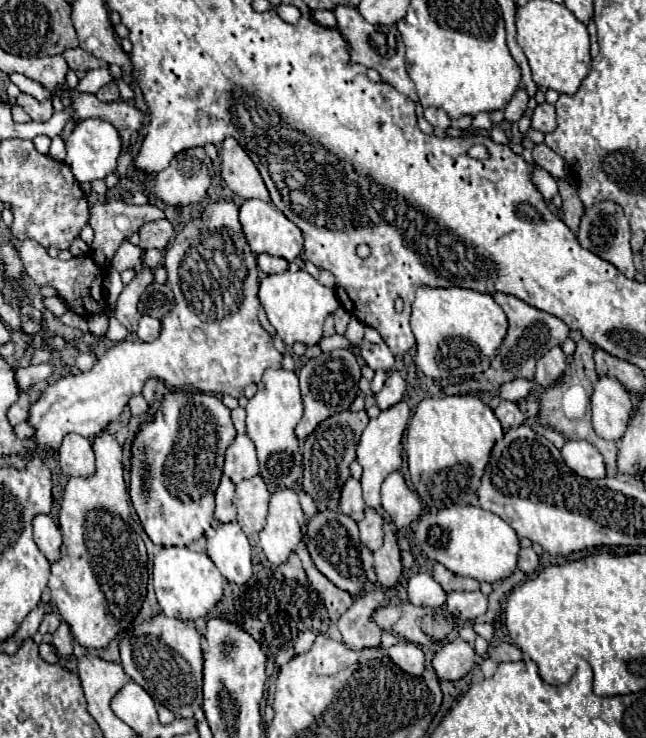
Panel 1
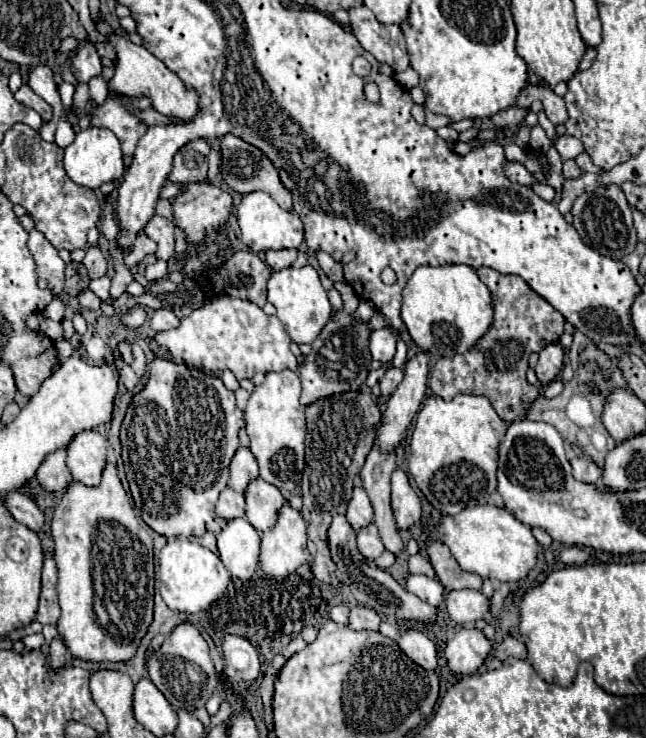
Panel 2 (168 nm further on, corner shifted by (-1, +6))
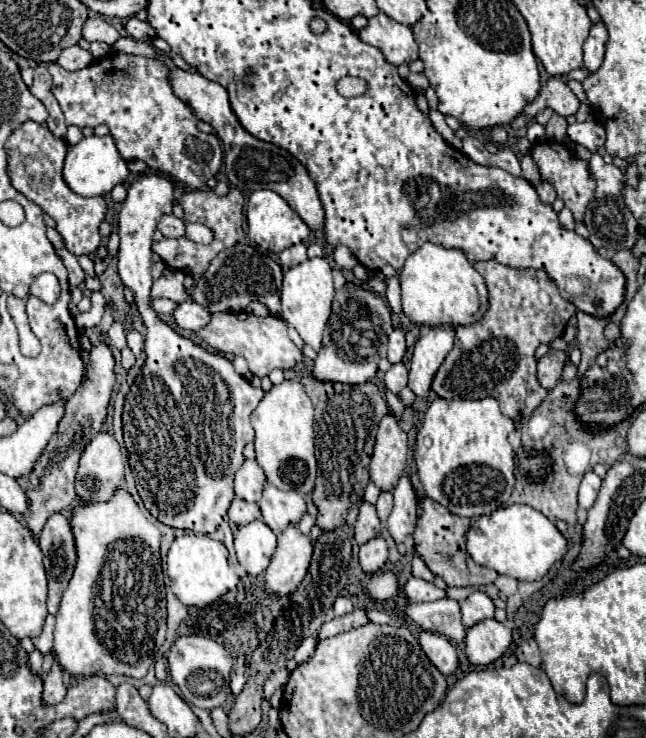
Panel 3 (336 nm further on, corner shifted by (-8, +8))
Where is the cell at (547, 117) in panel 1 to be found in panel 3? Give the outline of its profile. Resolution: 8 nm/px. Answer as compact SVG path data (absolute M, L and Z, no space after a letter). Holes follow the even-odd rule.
M552 77L546 87L540 89L540 95L536 99L526 105L523 112L512 122L514 129L519 129L526 126L536 114L544 111L544 107L550 107L554 113L562 115L562 117L568 117L568 115L574 115L580 107L580 101L578 97L570 91L568 83L558 79L558 77Z

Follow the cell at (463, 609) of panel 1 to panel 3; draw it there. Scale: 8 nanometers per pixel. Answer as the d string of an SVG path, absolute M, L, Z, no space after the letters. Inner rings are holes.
M484 591L470 593L464 601L460 601L460 607L462 607L462 623L466 627L472 627L484 619L494 617L494 609L496 609L492 599Z

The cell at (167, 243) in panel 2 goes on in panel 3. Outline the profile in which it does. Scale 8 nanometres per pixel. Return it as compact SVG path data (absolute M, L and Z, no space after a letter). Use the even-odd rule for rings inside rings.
M164 215L160 219L160 223L158 223L158 229L160 229L160 233L164 237L178 239L178 237L184 235L184 221L178 219L178 217L174 217L174 215Z

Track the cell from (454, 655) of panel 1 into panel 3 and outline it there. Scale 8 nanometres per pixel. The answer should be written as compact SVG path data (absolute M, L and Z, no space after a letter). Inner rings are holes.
M496 619L480 621L468 629L466 657L472 665L488 665L500 659L512 643L512 629Z

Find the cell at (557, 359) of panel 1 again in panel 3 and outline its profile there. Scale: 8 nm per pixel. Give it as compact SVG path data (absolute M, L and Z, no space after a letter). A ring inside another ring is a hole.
M550 349L538 361L538 381L544 389L554 389L562 377L562 367L568 361L568 355L560 349Z

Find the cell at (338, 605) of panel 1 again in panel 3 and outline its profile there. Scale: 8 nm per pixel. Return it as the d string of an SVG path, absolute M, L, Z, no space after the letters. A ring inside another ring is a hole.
M288 369L284 371L286 379L298 381L304 385L312 405L316 409L316 459L320 465L316 489L312 491L314 503L318 505L318 525L320 529L336 529L342 525L348 509L356 497L360 497L370 481L368 463L374 449L376 429L380 417L388 413L386 397L380 387L374 383L346 385L316 379L308 369Z

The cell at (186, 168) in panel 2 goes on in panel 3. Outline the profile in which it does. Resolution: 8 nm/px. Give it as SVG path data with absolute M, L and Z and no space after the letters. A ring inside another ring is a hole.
M110 53L78 71L68 73L58 63L50 63L48 71L54 79L52 93L66 115L66 125L80 129L106 125L124 161L140 159L152 171L180 179L190 189L206 189L206 181L218 173L224 157L220 139L198 129L198 119L190 105L172 91L170 67L160 59Z

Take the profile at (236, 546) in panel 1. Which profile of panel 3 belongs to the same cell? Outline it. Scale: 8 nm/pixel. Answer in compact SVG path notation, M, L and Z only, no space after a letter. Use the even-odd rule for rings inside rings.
M252 521L236 531L234 547L238 563L248 575L260 575L266 571L270 557L276 551L276 535L264 521Z

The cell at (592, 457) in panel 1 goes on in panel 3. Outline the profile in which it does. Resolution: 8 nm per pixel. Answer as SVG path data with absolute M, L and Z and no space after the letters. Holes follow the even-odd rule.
M588 471L580 483L580 489L578 489L578 507L590 509L596 501L600 485L602 485L602 479L594 471Z

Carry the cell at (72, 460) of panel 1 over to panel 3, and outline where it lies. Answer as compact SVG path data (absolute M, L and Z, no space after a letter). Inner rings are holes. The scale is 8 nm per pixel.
M100 431L80 457L80 469L76 473L76 483L74 483L76 493L84 503L110 501L114 491L120 489L122 483L124 483L124 457L122 457L120 445L110 433Z

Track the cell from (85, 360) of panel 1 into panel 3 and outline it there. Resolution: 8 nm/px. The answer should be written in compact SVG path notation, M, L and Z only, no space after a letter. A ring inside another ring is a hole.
M116 319L112 323L112 327L108 329L108 339L118 349L124 349L126 347L126 335L124 335L124 321L122 319Z

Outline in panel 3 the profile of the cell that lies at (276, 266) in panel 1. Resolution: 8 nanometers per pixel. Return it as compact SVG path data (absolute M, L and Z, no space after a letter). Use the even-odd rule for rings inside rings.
M304 243L292 245L292 247L288 247L280 253L280 265L282 267L294 267L294 265L306 261L306 259L308 259L308 255L306 255L306 245Z

